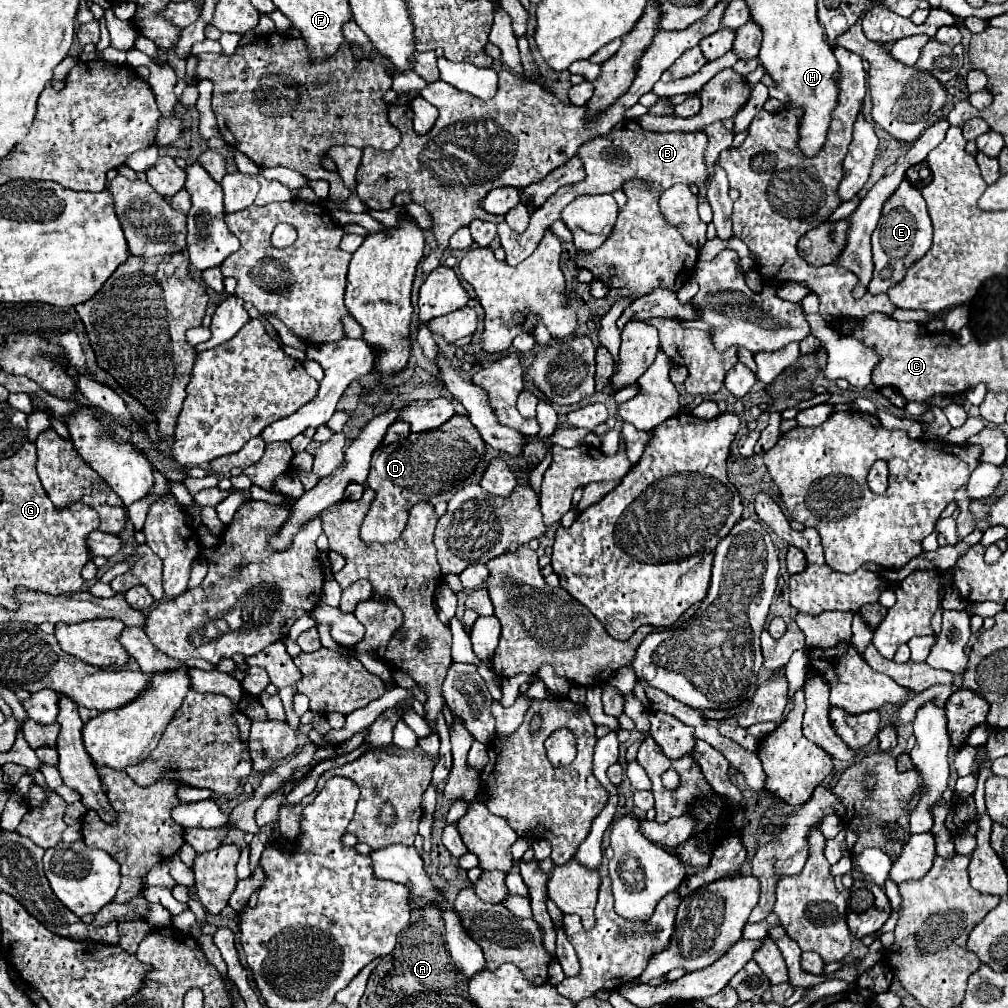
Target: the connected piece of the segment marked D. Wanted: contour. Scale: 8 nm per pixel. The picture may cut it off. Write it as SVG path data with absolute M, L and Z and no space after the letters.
M455 415L449 423L441 425L441 429L425 431L425 433L413 433L409 439L401 439L397 443L379 447L373 453L371 459L371 471L367 485L377 493L375 501L361 525L361 539L365 543L391 543L397 537L401 537L405 523L407 523L407 511L419 501L431 501L439 497L445 491L453 491L457 485L461 485L477 467L481 457L485 455L485 441L481 441L479 431L469 423L469 417Z

